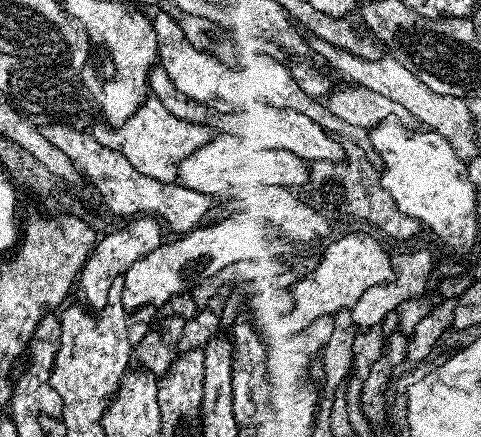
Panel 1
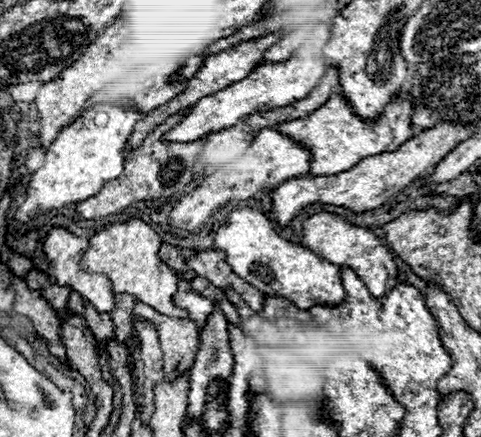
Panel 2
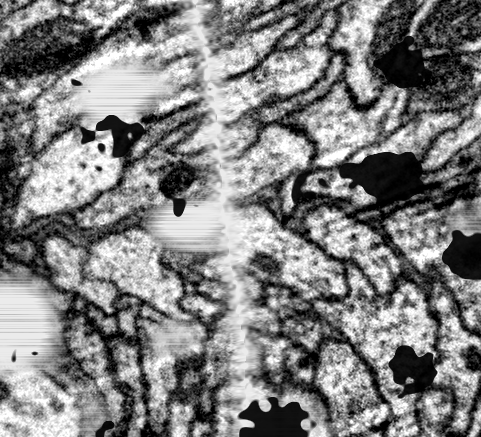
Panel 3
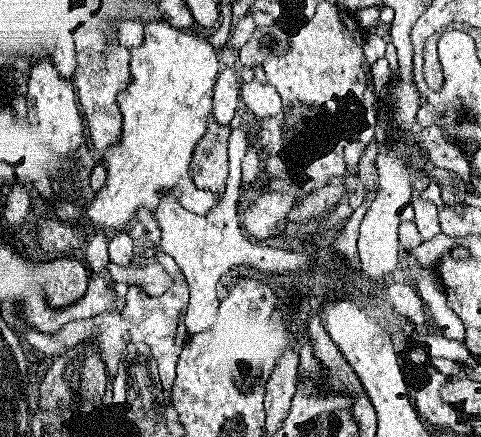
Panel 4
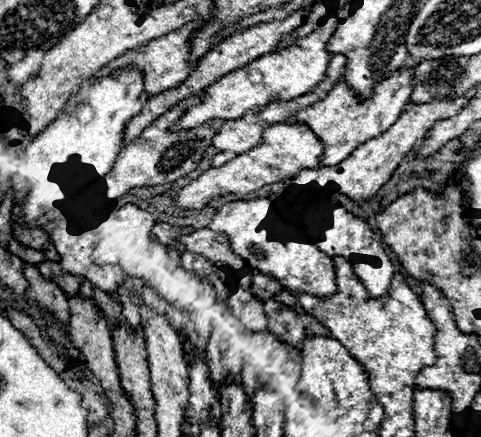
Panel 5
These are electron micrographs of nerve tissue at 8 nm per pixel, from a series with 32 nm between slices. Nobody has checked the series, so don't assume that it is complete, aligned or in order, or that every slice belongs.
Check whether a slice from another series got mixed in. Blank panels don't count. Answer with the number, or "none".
4

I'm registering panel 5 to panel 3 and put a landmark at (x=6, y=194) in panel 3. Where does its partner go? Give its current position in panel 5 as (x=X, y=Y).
(x=15, y=194)

